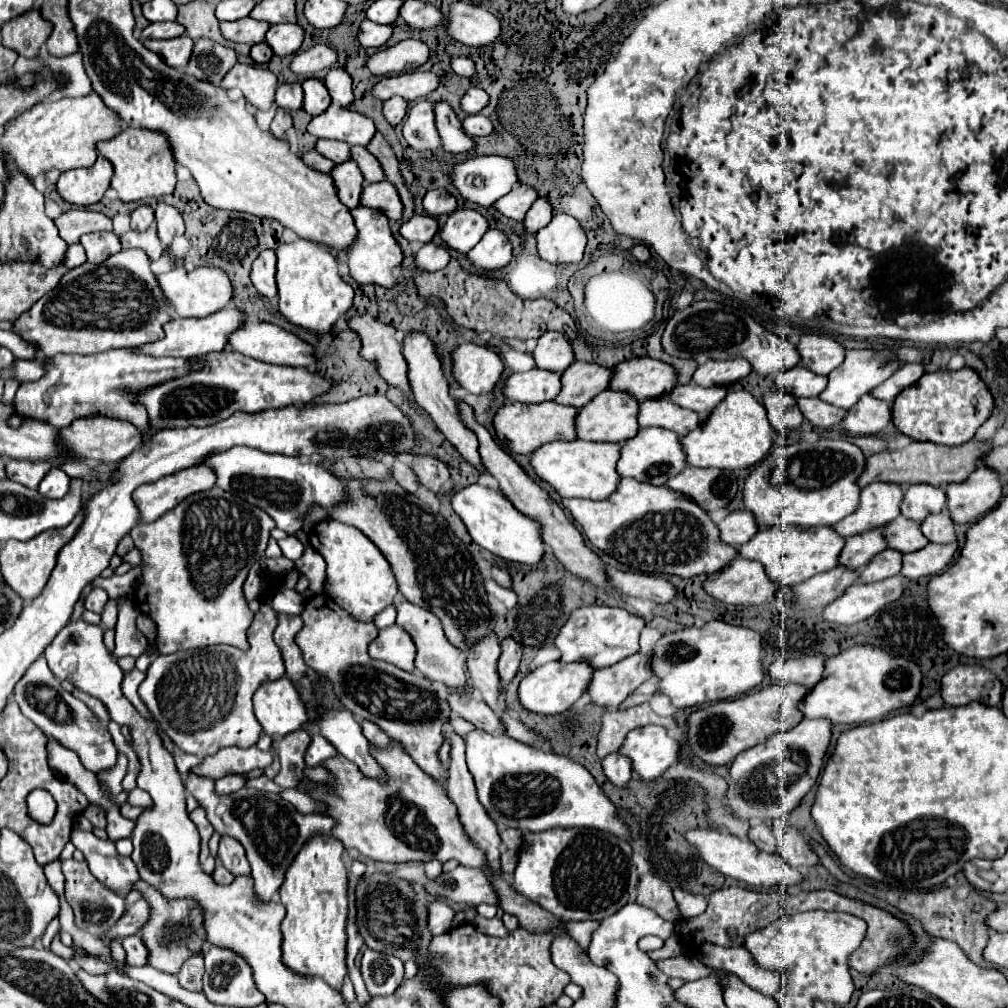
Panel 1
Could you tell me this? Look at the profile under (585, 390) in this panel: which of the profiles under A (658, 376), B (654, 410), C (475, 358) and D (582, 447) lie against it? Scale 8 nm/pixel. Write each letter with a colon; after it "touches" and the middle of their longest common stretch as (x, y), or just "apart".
A: touches (610, 378)
B: apart
C: apart
D: apart

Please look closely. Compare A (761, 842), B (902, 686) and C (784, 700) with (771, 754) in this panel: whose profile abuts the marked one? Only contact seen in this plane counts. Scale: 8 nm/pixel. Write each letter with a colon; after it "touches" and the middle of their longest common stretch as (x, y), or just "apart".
A: touches (762, 820)
B: touches (820, 718)
C: touches (765, 739)

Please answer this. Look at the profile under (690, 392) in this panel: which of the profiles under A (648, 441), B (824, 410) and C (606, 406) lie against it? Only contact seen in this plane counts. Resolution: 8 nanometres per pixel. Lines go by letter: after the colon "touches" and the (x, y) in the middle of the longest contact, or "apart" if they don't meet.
A: apart
B: apart
C: apart

